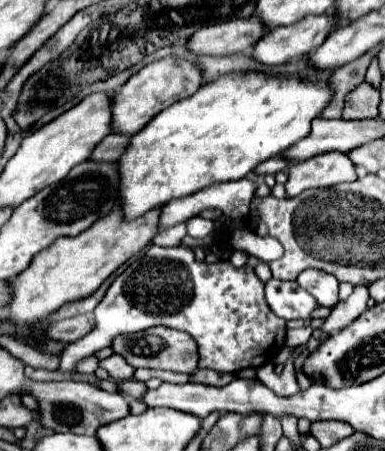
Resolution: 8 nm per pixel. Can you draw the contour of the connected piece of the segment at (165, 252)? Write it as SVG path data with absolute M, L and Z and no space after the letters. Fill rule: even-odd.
M150 245L140 259L114 279L104 299L96 305L94 317L96 327L64 349L58 371L72 371L76 361L108 347L108 343L120 333L142 331L154 325L190 333L198 343L198 369L214 369L220 373L236 373L246 367L256 369L270 363L284 347L286 335L286 321L272 315L272 309L264 299L264 283L254 269L236 269L226 259L216 263L196 261L194 251L184 245ZM128 319L132 321L132 327Z

